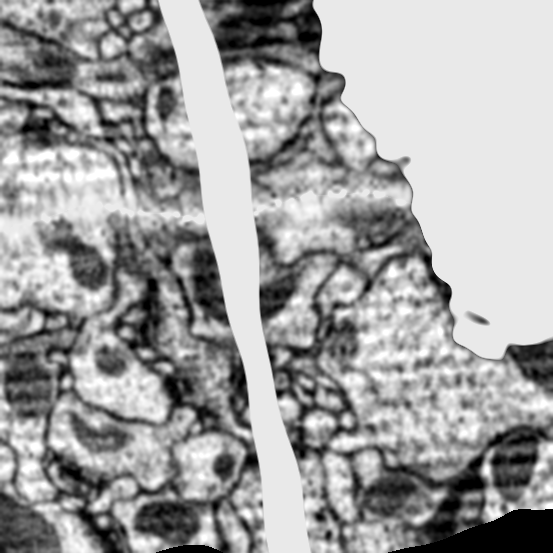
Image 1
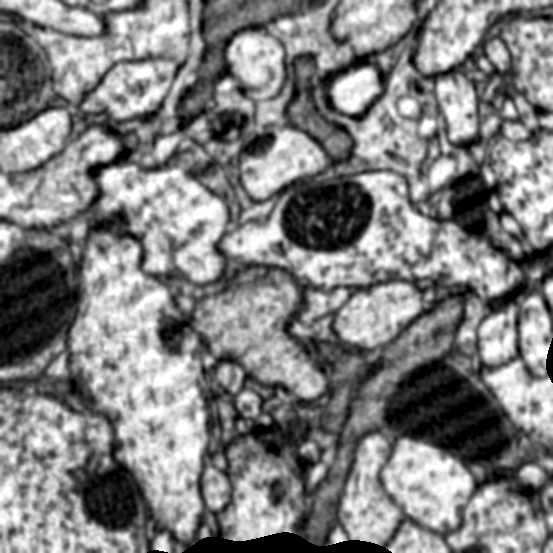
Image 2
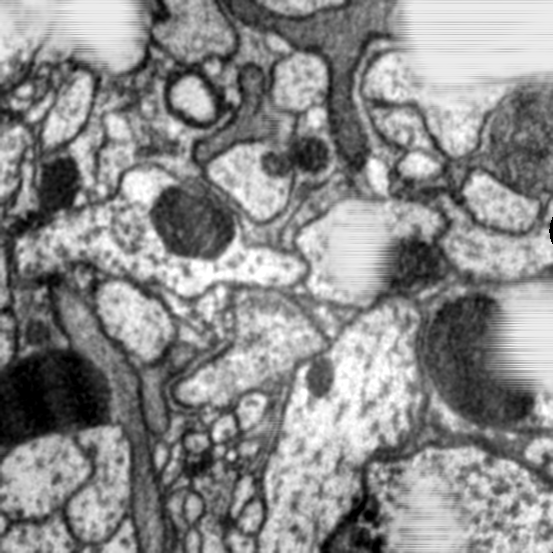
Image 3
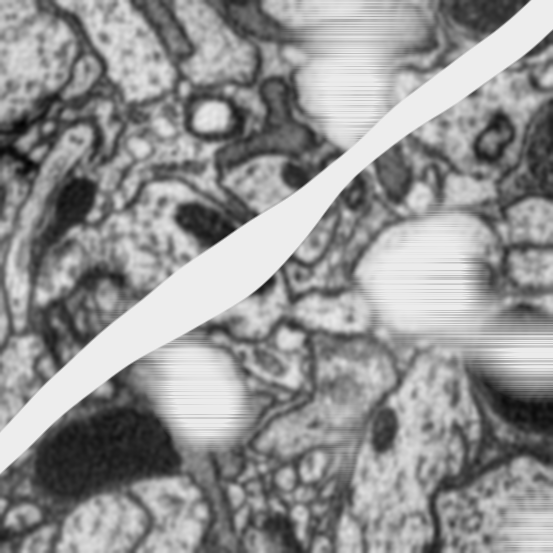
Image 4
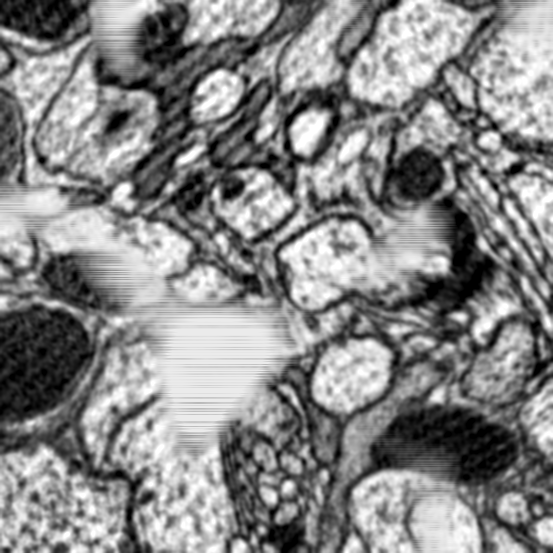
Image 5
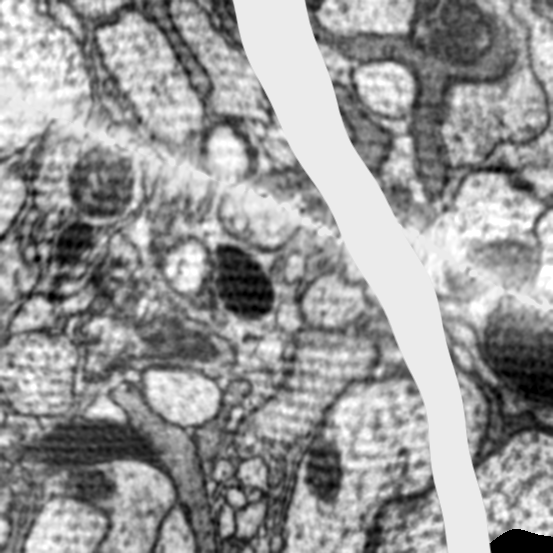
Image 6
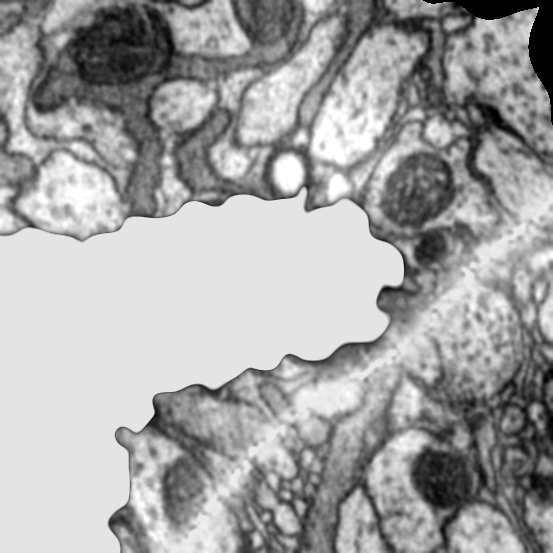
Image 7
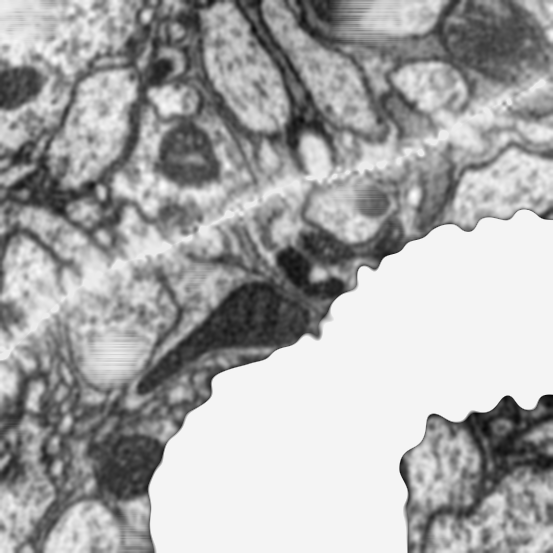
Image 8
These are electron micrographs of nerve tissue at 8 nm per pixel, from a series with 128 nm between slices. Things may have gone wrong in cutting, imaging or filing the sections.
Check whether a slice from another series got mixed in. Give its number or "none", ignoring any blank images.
1

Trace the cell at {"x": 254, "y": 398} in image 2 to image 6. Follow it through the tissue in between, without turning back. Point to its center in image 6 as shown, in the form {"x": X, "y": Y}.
{"x": 223, "y": 469}

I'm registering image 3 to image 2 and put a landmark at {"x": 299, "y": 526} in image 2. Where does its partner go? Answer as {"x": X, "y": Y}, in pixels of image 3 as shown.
{"x": 165, "y": 530}

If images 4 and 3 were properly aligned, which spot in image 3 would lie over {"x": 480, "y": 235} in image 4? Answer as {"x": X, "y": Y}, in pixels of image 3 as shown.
{"x": 439, "y": 219}

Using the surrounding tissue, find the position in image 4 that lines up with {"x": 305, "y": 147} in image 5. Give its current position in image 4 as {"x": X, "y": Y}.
{"x": 223, "y": 136}

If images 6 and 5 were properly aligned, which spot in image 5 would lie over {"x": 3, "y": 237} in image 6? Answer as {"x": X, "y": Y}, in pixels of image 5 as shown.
{"x": 521, "y": 220}

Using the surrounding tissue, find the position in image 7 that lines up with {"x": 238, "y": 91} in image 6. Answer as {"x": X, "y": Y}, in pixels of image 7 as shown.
{"x": 284, "y": 106}

